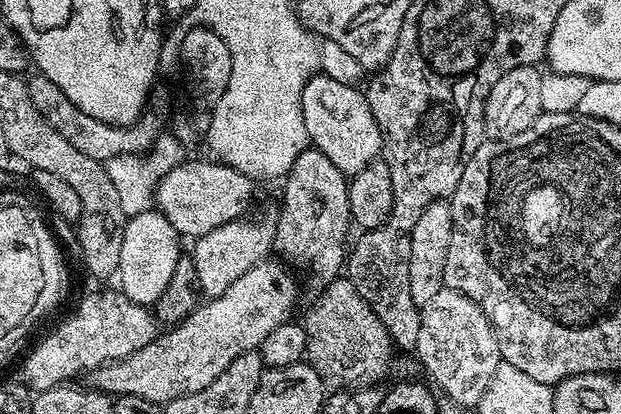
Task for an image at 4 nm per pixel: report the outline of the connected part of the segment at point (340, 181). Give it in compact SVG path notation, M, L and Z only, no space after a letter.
M310 147L301 152L295 163L291 163L283 181L285 190L281 193L281 210L275 216L277 230L273 236L272 252L290 266L313 265L303 285L310 289L310 294L316 295L342 272L347 257L347 241L345 245L341 238L341 232L351 225L347 174L339 171L323 151Z

